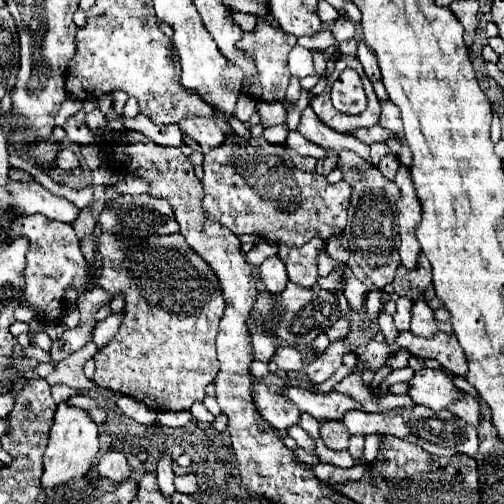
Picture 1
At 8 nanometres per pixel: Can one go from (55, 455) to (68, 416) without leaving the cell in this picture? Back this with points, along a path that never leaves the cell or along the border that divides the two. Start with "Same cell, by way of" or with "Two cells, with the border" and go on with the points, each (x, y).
Same cell, by way of (60, 440)

